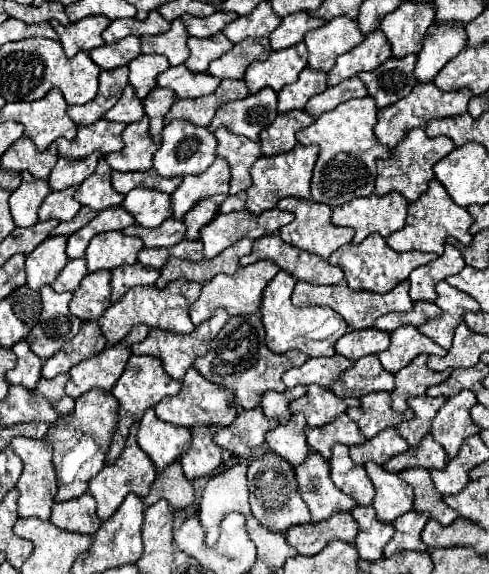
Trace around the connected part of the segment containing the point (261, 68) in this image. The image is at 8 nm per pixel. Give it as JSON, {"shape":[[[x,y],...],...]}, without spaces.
{"shape":[[[300,42],[292,48],[272,52],[264,62],[252,62],[244,74],[250,94],[266,86],[278,92],[282,86],[298,80],[298,74],[306,68],[306,56],[308,52],[304,50],[304,42]]]}

